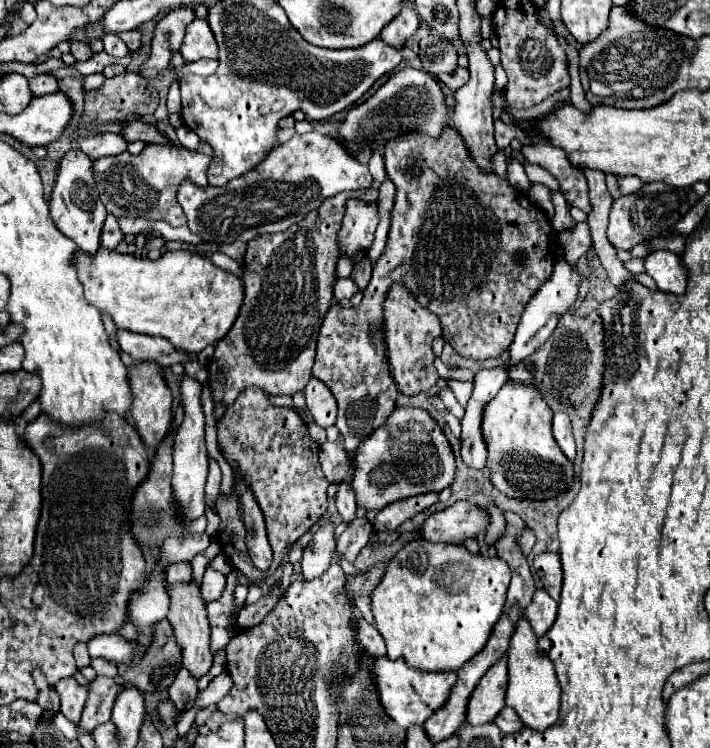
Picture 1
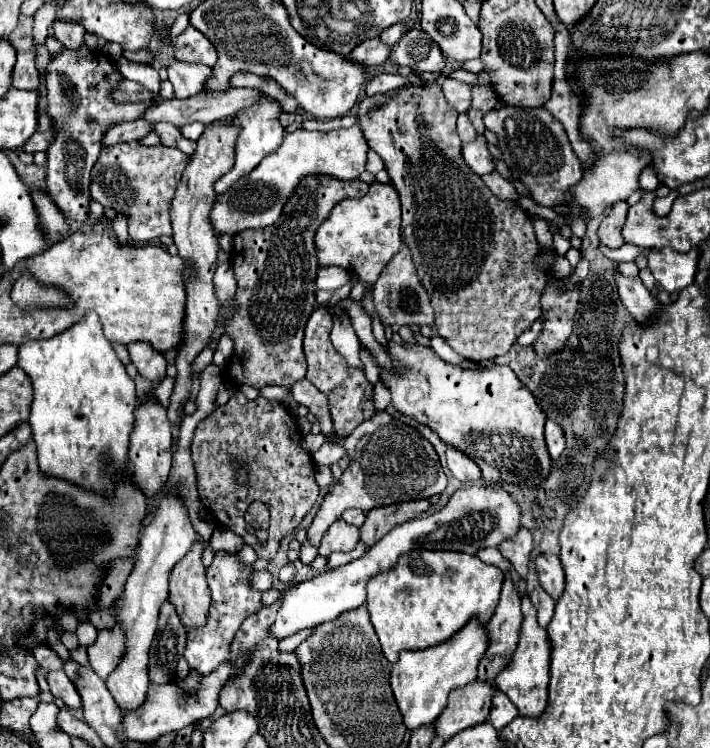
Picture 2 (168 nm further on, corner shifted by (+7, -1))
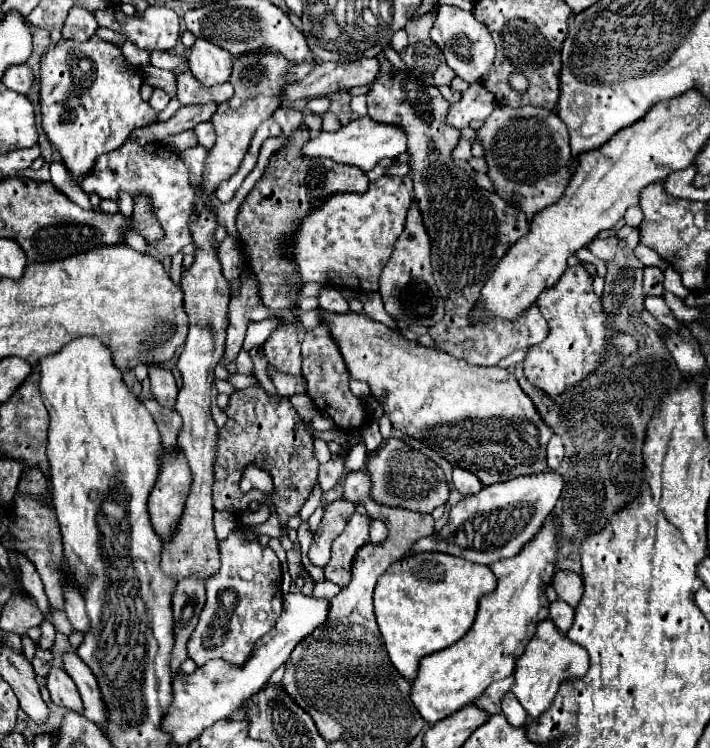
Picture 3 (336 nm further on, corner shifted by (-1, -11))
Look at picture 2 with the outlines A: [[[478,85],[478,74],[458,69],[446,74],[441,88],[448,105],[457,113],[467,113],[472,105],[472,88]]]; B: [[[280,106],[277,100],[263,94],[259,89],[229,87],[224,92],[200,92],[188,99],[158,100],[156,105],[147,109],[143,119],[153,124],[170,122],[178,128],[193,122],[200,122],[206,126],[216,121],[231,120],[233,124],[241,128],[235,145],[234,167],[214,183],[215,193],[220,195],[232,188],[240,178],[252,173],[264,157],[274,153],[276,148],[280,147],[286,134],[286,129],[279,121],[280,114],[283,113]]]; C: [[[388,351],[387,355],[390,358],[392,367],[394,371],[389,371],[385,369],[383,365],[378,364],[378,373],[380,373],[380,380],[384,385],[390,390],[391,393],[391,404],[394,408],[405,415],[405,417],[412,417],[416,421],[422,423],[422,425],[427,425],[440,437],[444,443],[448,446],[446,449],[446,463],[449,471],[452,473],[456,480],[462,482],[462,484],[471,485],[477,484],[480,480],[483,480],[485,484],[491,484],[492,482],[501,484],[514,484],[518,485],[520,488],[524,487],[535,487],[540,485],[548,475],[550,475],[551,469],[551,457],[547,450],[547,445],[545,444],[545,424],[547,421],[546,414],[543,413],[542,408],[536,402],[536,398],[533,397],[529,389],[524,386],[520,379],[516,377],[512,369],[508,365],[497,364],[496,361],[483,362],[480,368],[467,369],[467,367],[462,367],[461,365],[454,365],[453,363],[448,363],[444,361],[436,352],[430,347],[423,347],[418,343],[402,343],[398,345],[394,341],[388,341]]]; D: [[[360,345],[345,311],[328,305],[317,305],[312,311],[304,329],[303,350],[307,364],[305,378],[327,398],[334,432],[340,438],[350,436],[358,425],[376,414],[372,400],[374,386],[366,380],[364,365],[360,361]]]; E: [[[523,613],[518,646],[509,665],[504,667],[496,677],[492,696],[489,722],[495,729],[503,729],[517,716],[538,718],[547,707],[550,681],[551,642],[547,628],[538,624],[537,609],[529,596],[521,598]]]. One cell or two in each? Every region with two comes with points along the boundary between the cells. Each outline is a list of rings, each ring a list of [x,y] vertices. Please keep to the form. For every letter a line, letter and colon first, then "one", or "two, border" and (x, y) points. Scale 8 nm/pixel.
A: two, border (445, 78), (455, 78), (475, 85)
B: two, border (263, 94), (250, 105), (245, 108), (242, 107), (230, 119)
C: two, border (448, 446), (461, 450), (479, 469), (483, 479)
D: two, border (325, 307), (332, 322), (330, 328), (331, 344), (349, 366), (362, 370)
E: two, border (495, 688), (497, 687), (508, 697), (516, 707), (519, 715)

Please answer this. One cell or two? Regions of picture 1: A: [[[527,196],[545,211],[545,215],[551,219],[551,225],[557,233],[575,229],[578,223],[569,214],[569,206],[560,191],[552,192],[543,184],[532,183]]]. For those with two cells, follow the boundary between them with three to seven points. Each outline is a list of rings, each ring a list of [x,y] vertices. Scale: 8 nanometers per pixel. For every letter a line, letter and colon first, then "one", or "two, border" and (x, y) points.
A: two, border (552, 192), (551, 203), (555, 213), (551, 219)

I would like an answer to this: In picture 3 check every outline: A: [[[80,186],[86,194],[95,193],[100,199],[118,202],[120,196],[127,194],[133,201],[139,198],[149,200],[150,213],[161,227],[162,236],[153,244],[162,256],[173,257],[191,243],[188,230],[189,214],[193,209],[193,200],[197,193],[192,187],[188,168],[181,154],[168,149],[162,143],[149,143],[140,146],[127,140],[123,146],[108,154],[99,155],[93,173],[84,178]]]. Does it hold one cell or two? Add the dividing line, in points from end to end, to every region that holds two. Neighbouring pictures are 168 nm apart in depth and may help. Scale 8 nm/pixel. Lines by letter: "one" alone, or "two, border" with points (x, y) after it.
A: one

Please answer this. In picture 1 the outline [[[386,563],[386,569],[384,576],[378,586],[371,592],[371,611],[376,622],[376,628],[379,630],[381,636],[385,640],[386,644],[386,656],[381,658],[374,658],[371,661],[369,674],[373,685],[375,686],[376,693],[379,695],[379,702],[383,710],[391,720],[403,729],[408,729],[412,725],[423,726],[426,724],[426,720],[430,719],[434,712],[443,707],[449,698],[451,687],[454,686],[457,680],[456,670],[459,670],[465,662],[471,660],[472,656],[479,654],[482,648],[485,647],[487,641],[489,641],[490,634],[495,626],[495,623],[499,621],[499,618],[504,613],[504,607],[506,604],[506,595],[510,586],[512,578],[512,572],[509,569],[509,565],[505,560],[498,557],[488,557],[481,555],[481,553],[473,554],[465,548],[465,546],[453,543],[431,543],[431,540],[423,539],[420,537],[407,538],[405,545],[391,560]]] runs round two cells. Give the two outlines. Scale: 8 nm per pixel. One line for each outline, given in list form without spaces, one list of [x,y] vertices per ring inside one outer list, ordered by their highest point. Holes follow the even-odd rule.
[[[420,537],[407,538],[405,545],[386,563],[384,576],[371,592],[371,611],[376,628],[385,640],[390,660],[402,658],[407,666],[421,672],[459,670],[472,656],[479,654],[504,613],[512,572],[505,560],[473,554],[465,546],[431,543]]]
[[[387,655],[371,661],[369,674],[385,714],[403,729],[426,724],[426,720],[446,703],[457,680],[456,672],[421,672],[407,666],[402,658],[390,660]]]

